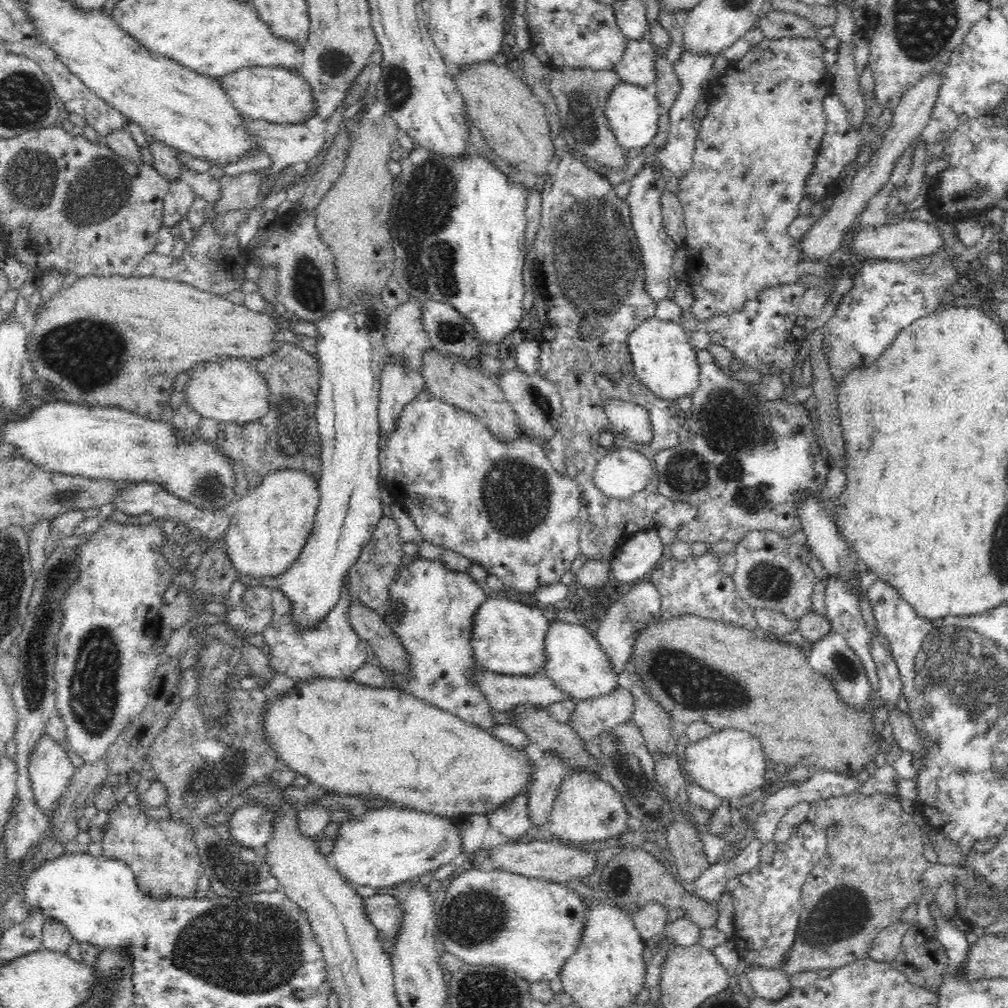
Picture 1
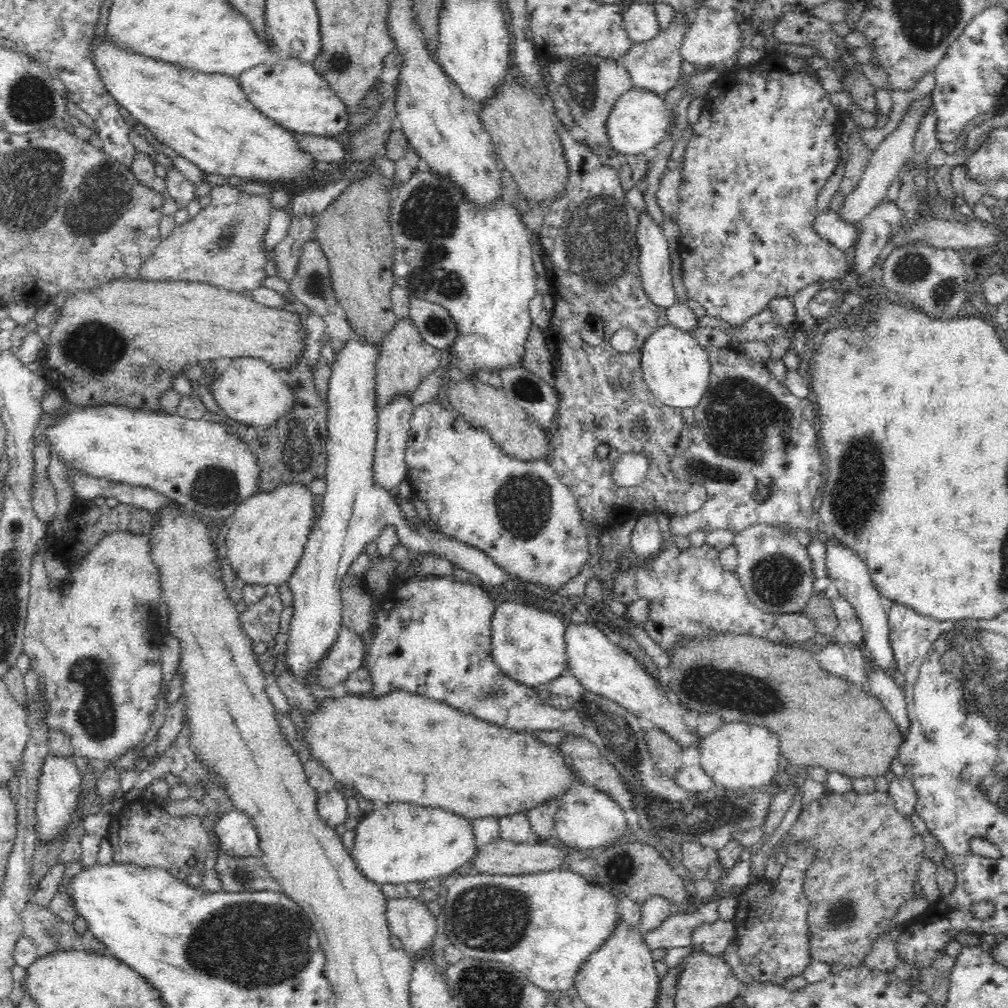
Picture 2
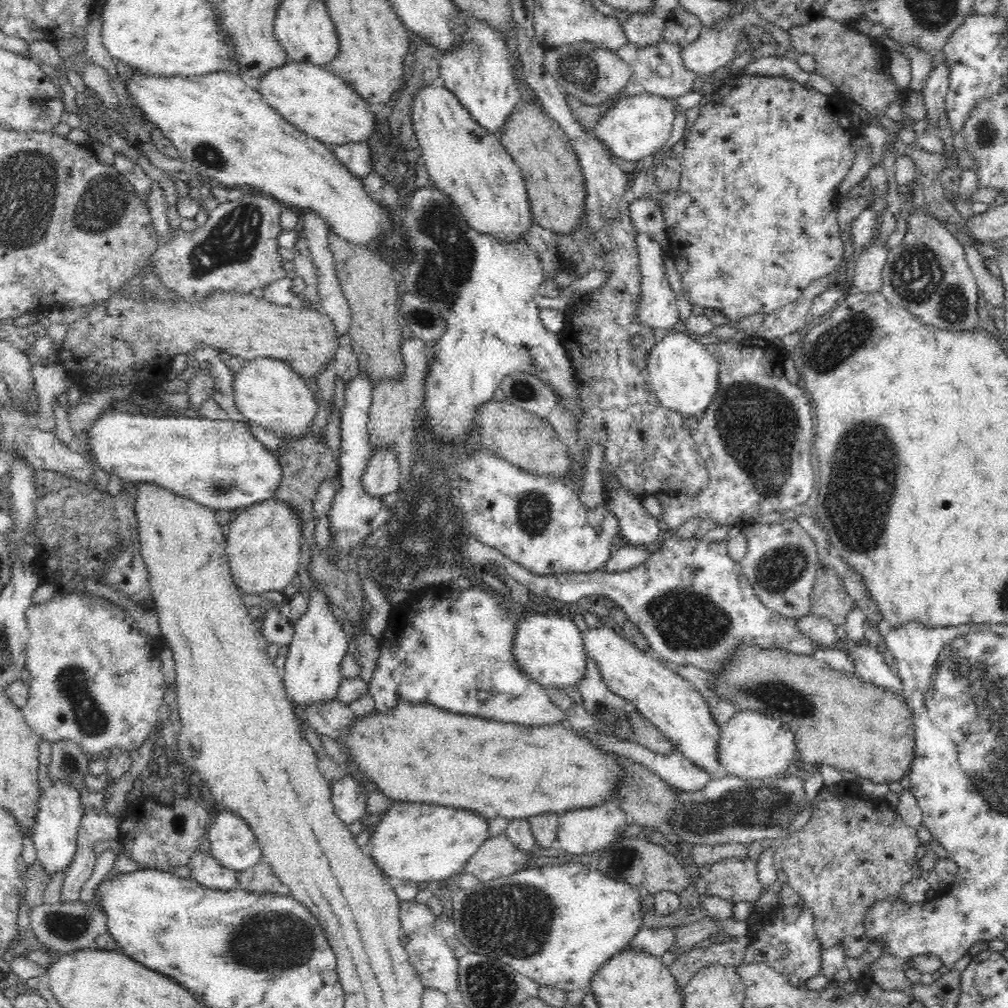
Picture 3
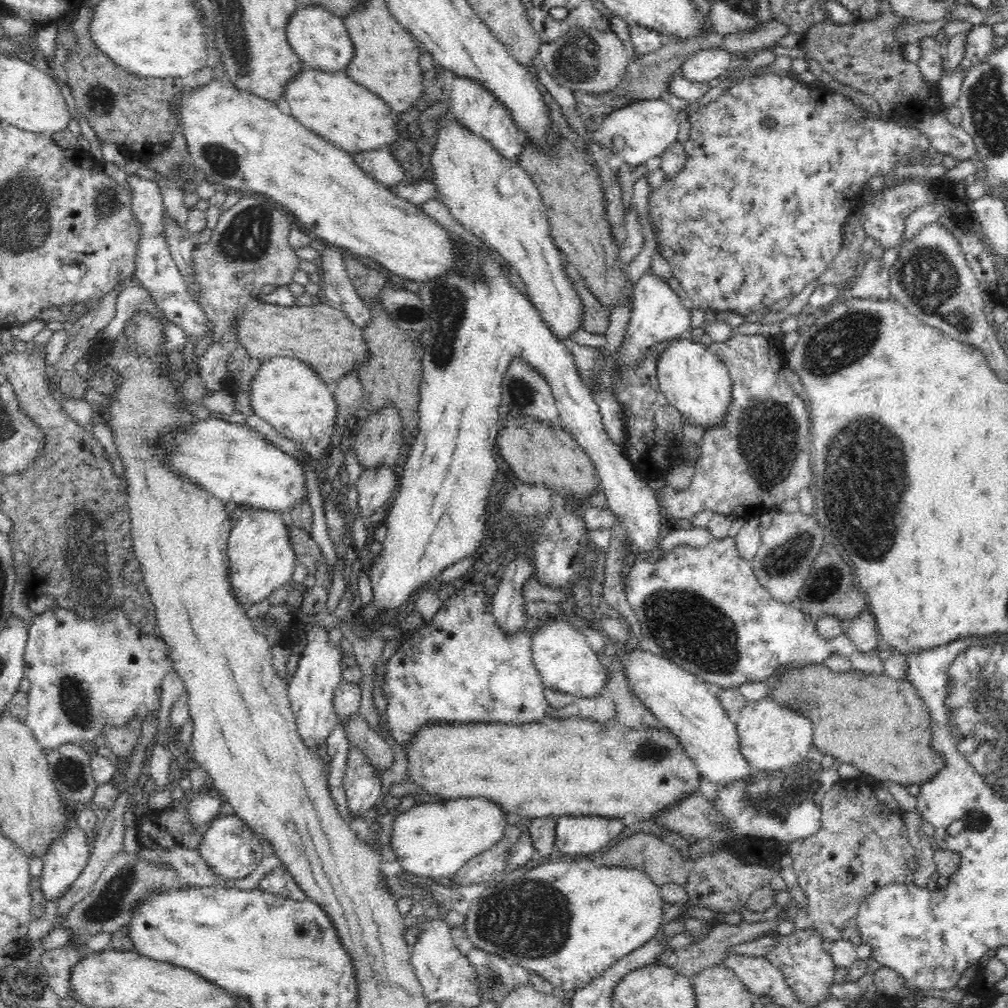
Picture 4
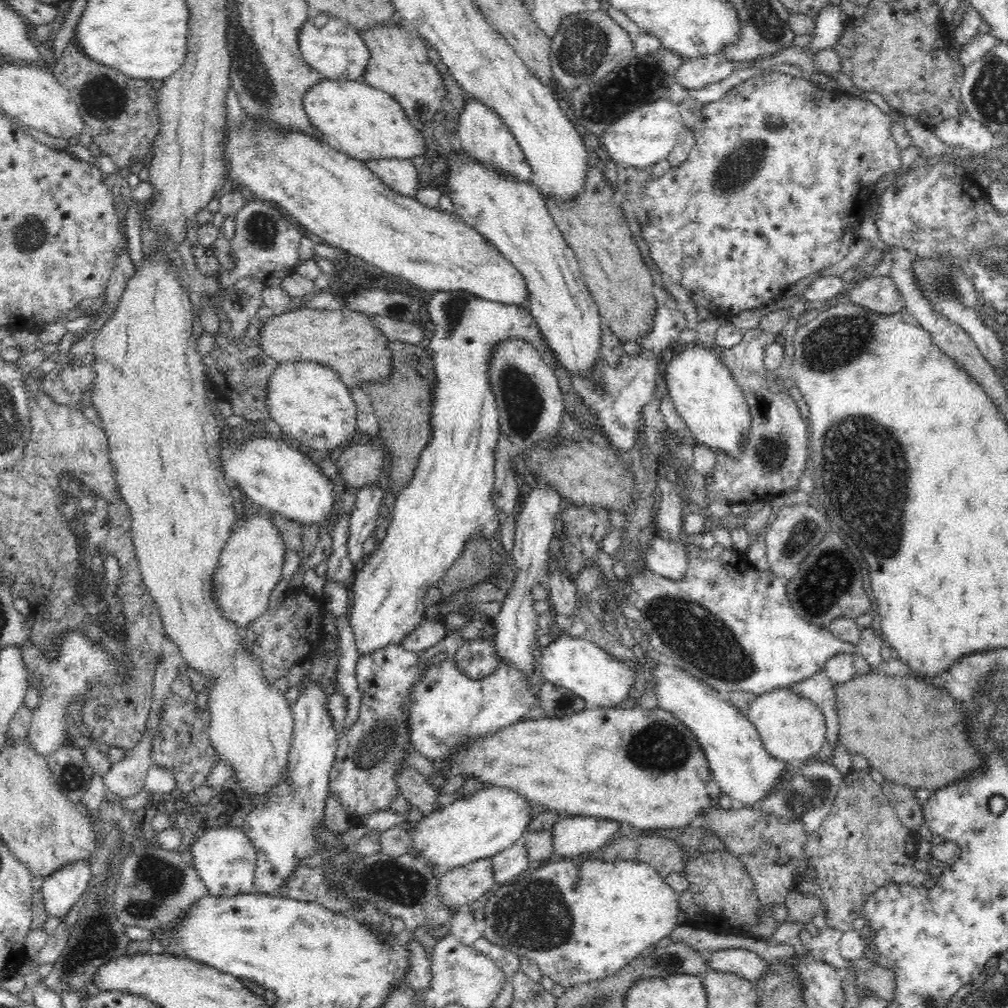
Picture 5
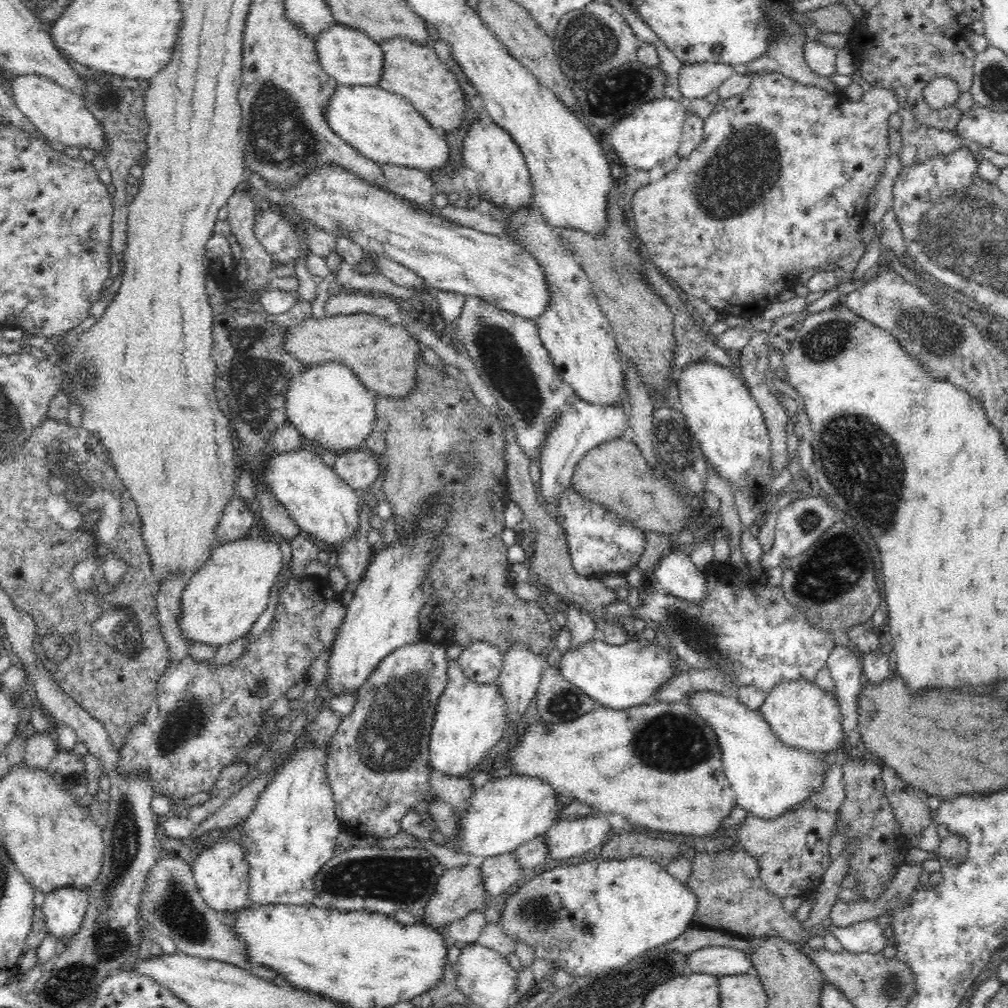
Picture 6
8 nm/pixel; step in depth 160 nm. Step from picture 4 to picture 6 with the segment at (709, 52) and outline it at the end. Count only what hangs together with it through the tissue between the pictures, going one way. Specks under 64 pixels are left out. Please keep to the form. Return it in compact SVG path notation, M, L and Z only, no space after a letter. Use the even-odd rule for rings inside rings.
M710 61L684 63L679 71L679 90L686 103L691 99L705 98L735 73L732 65Z

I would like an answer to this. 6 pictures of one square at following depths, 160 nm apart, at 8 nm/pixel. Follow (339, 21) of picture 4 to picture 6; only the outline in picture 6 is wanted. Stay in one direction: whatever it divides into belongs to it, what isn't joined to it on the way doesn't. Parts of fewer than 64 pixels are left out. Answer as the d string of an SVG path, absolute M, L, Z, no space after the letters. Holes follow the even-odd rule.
M334 23L315 40L315 54L318 55L320 66L340 85L379 84L384 66L384 53L379 43L363 34L362 31L350 26Z

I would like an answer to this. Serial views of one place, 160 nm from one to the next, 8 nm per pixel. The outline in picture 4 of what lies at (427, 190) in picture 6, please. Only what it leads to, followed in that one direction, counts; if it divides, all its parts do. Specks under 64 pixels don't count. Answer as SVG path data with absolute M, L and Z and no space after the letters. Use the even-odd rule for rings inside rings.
M386 146L365 153L349 153L349 155L376 182L391 187L404 180L404 169Z

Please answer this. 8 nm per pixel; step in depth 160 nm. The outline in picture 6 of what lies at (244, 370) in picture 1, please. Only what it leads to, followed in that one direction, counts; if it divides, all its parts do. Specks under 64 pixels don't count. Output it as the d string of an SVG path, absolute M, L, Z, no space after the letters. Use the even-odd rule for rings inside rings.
M339 363L312 365L302 376L290 380L285 402L288 423L321 451L359 450L372 434L377 420L376 396L378 394L364 387L348 366Z

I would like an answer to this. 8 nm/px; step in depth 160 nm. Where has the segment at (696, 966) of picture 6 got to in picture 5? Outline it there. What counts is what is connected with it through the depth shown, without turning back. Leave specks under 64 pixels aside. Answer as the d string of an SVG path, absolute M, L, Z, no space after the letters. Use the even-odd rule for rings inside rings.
M728 948L712 952L707 957L707 970L734 973L756 983L768 972L768 963L755 952Z

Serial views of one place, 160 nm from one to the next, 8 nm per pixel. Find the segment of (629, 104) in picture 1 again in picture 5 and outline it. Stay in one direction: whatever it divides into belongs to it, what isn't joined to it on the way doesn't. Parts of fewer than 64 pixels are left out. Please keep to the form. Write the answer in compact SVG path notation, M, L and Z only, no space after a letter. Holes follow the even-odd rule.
M661 99L651 104L636 107L630 114L616 120L604 132L604 146L612 164L626 167L648 168L666 159L676 146L678 135L684 128L678 106L670 99Z

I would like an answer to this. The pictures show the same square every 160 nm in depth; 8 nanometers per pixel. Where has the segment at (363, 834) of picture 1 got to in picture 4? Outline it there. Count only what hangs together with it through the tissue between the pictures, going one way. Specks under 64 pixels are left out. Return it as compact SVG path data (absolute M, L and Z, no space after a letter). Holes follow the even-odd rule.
M460 798L460 800L444 802L444 804L421 804L402 814L398 813L392 826L390 846L396 859L400 861L400 866L410 874L435 880L441 877L452 877L474 856L490 850L496 846L498 840L502 840L505 831L510 827L506 823L506 816L508 813L502 807L486 798Z

